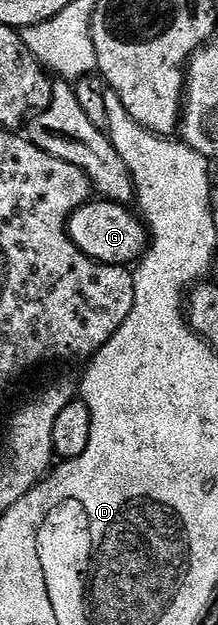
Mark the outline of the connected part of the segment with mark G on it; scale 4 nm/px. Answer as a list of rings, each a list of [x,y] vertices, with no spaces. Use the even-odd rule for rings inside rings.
[[[90,200],[69,218],[69,239],[86,257],[102,262],[104,266],[132,267],[147,249],[147,227],[144,221],[130,210],[119,202]]]

